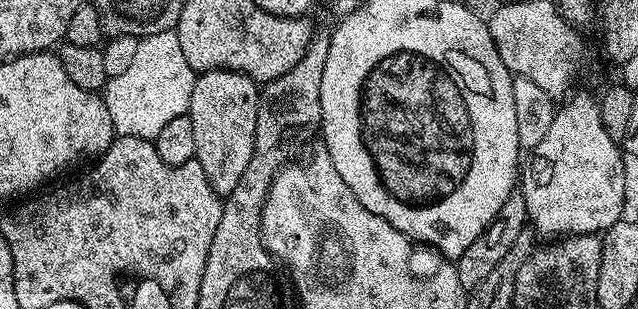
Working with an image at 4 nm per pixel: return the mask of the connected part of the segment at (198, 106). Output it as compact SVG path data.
M206 71L196 76L187 115L194 125L195 159L206 173L206 181L218 196L234 193L254 153L254 129L258 121L261 88L241 71Z

